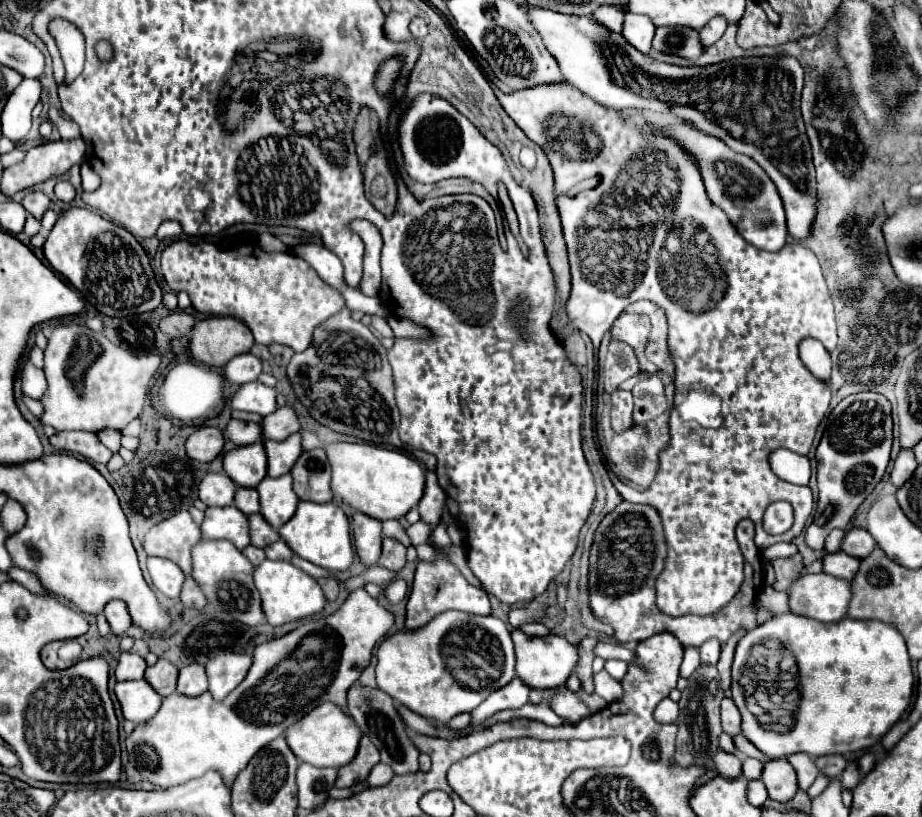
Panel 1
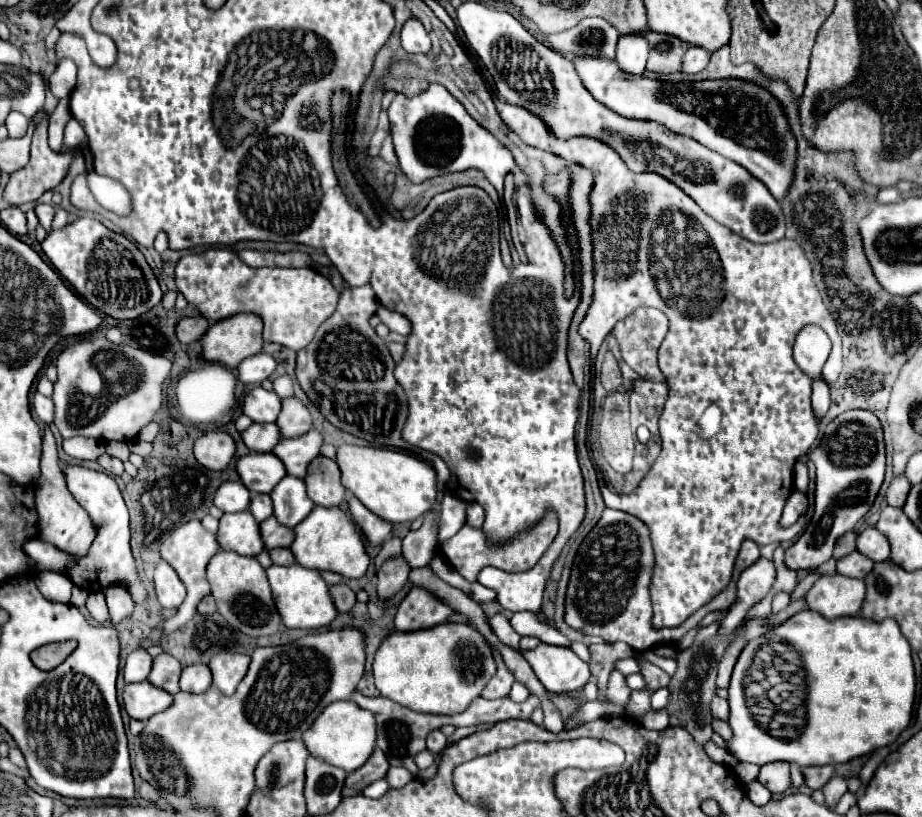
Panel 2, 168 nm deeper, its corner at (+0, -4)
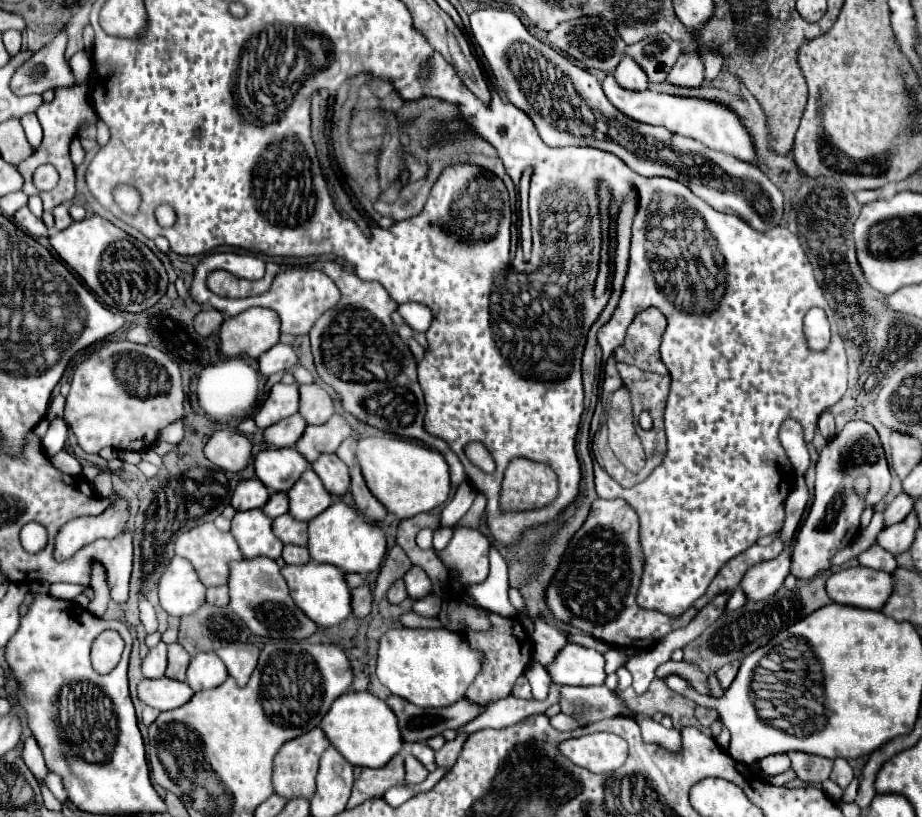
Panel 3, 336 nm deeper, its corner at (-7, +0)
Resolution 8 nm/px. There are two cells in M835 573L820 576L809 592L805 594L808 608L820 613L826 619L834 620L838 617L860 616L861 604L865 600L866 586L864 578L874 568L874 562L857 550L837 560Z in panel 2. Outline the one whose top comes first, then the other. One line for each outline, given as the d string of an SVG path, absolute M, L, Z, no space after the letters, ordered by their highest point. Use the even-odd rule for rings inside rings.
M857 550L837 560L837 573L852 577L855 579L864 580L866 575L874 568L874 562L869 557L857 552Z
M835 572L820 576L804 598L810 610L834 620L838 617L860 616L865 594L864 580Z

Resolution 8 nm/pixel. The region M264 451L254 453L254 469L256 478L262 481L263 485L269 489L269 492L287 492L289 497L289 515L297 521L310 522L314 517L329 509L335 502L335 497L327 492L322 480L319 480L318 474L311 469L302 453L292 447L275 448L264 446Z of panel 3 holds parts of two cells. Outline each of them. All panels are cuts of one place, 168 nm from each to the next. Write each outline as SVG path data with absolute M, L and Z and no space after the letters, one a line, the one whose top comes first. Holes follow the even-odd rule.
M264 446L264 451L254 453L256 478L262 481L269 492L287 492L295 481L311 468L302 453L292 447L275 448Z
M311 468L295 481L294 486L287 491L289 497L289 515L297 521L310 522L314 517L329 509L335 502L335 497L327 492L318 474Z

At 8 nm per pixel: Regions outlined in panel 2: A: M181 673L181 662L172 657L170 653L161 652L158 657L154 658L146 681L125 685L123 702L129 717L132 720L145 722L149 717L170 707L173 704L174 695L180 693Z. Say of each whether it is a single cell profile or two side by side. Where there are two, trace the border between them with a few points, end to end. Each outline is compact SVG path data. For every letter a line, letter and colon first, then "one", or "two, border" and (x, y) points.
A: two, border (146, 681), (148, 680), (156, 686), (165, 689), (173, 696)

